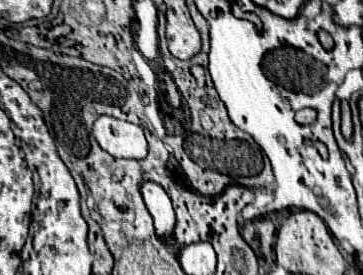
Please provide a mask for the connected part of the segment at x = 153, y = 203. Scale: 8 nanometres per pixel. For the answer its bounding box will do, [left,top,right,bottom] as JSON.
[142,183,176,239]

